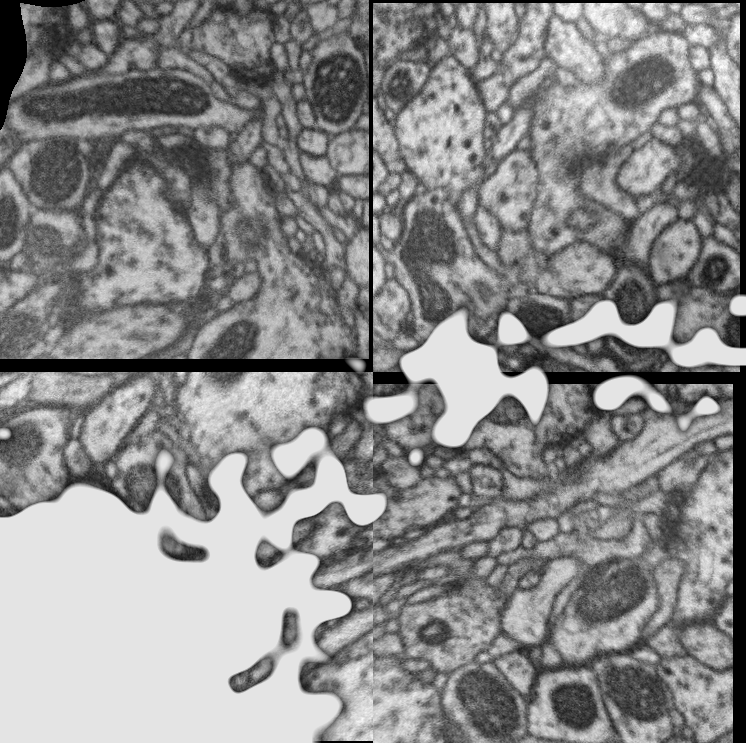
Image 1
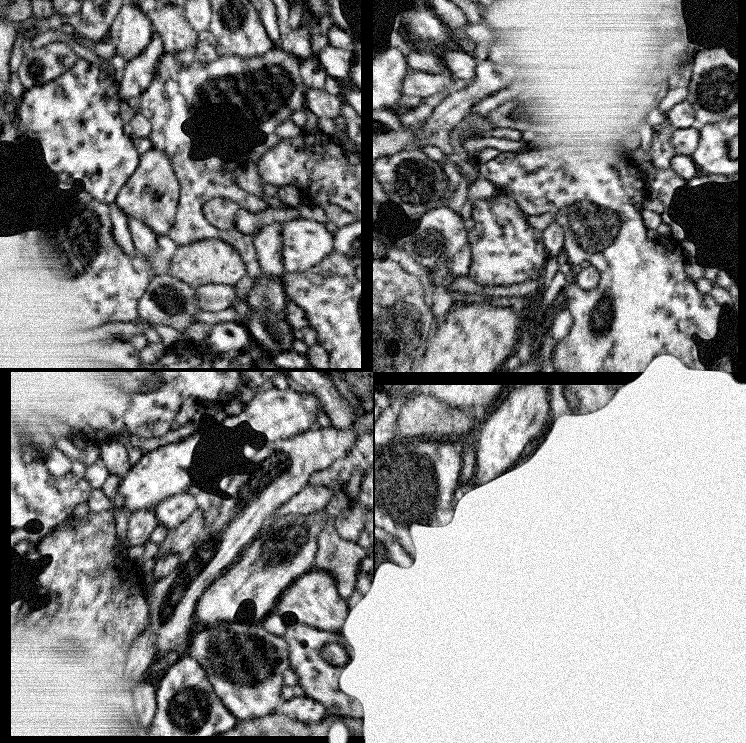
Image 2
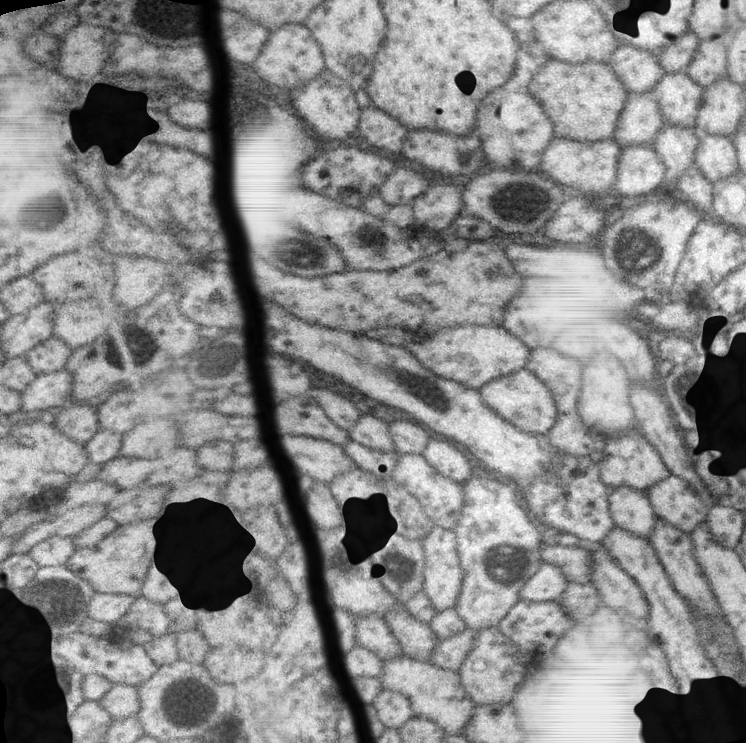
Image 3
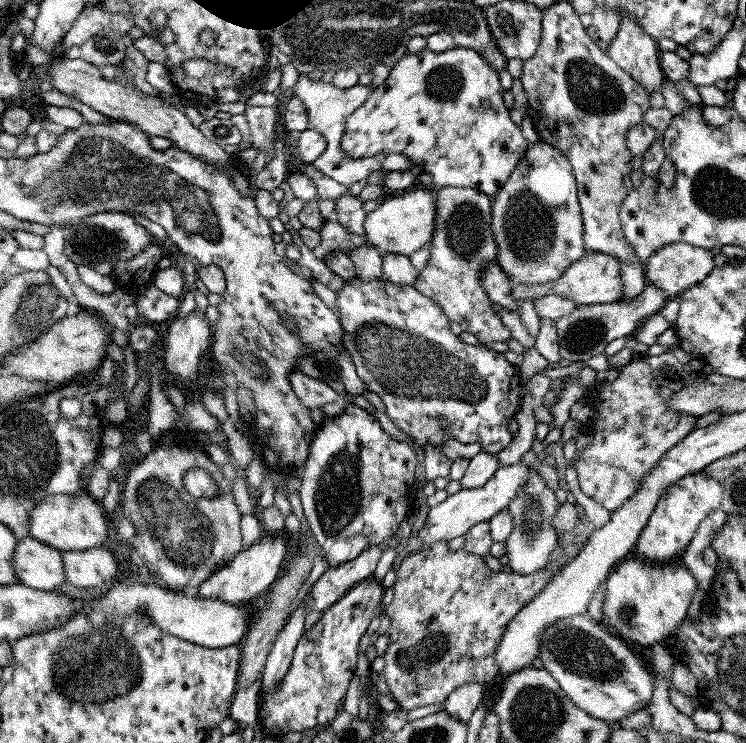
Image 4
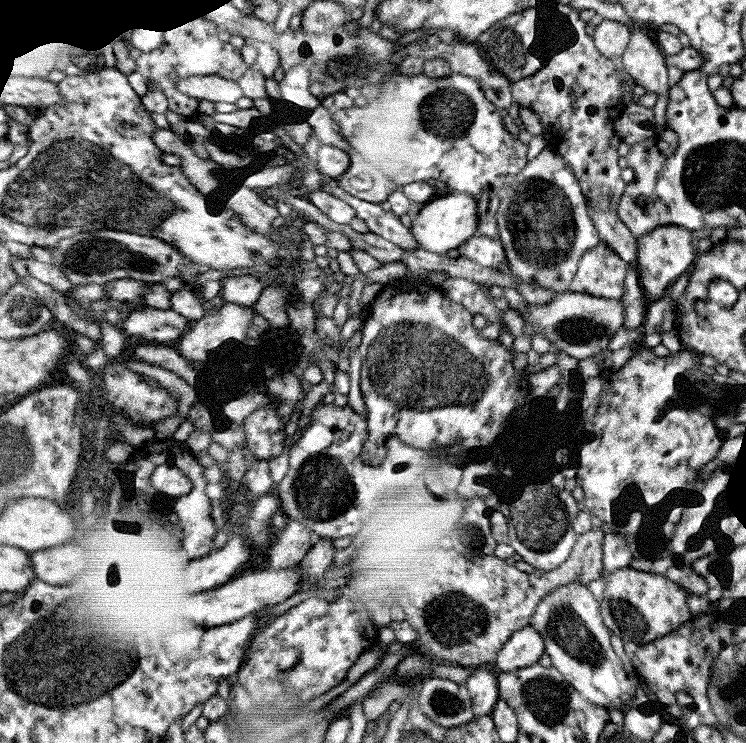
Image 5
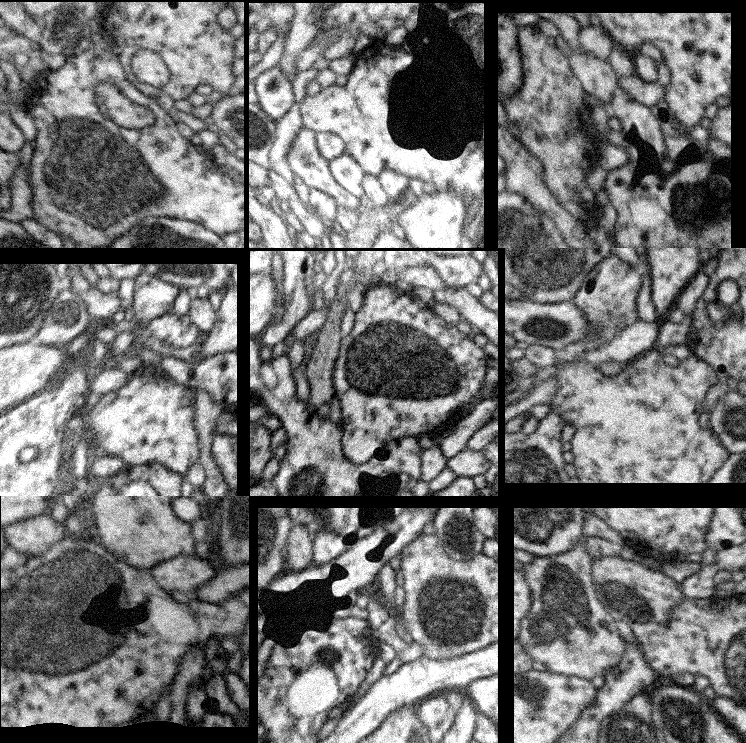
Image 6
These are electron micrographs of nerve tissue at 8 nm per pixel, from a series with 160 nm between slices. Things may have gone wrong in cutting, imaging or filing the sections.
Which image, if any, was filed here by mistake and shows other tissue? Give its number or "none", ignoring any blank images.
3

